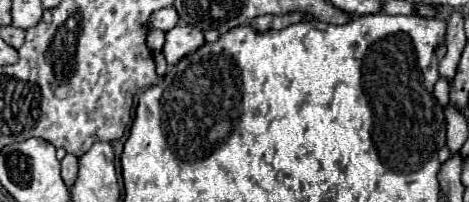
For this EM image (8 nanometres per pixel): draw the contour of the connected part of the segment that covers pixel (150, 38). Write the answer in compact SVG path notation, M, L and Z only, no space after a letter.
M151 27L147 33L147 47L151 51L161 51L163 49L163 41L165 41L165 33L161 29Z

